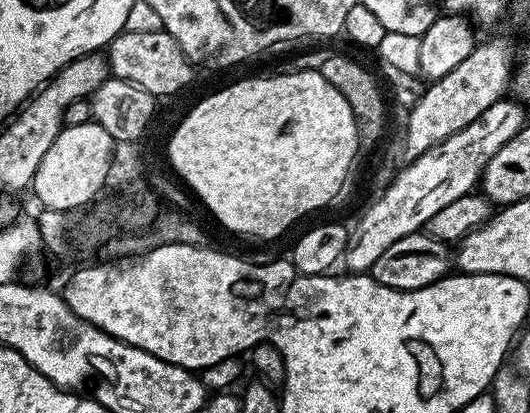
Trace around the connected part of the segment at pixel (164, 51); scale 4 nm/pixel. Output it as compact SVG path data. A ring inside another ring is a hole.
M123 30L108 44L106 58L109 72L115 78L130 81L157 97L178 94L191 81L194 70L192 60L185 57L178 41L174 41L174 37L170 37L165 30L158 33L130 33Z

